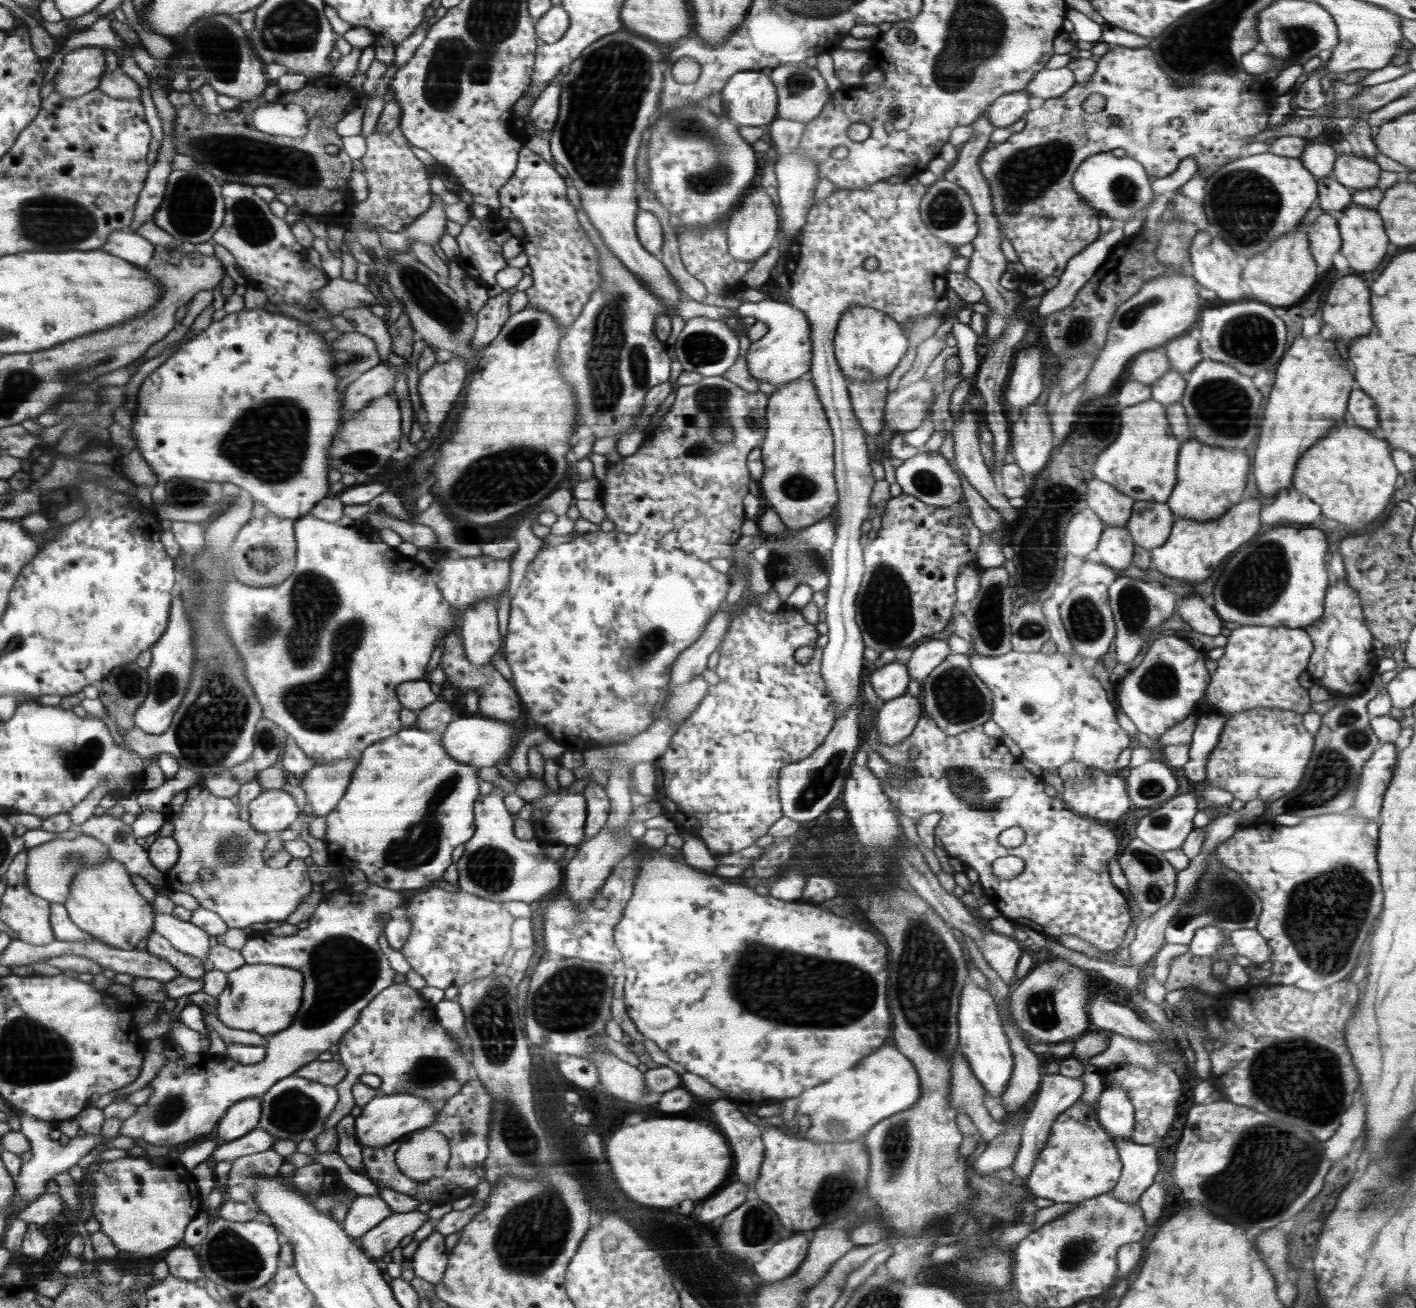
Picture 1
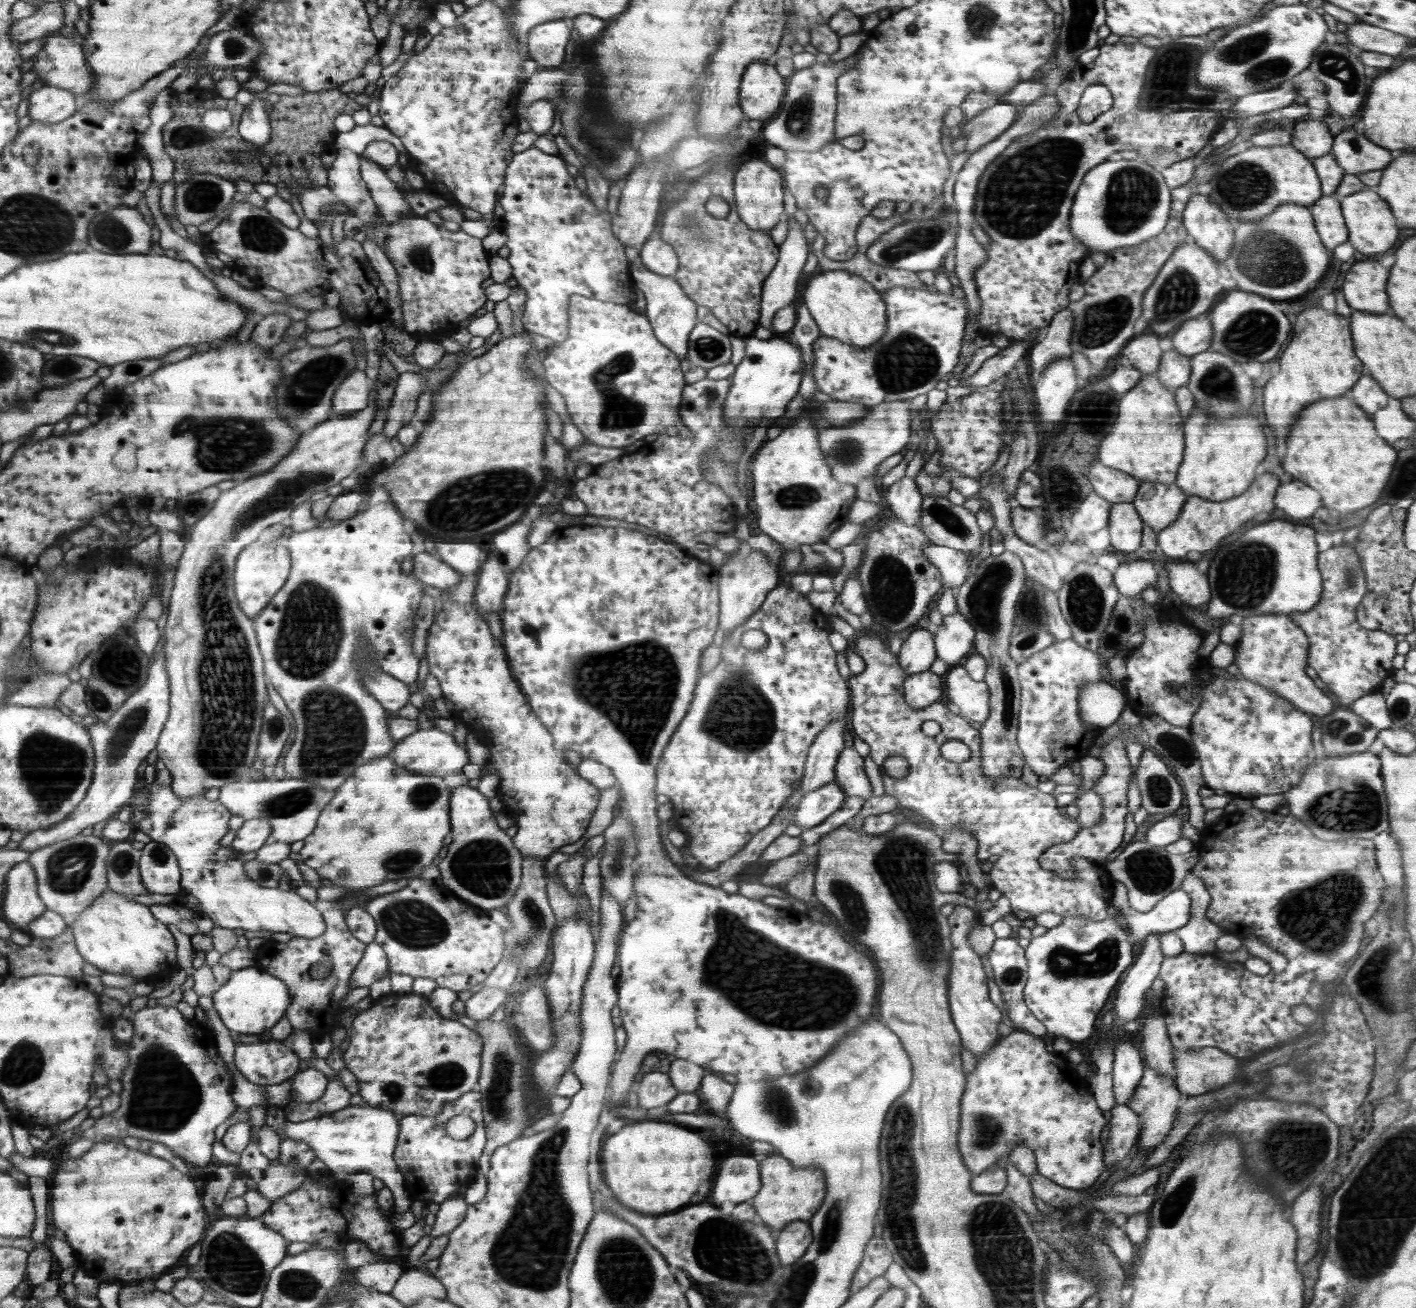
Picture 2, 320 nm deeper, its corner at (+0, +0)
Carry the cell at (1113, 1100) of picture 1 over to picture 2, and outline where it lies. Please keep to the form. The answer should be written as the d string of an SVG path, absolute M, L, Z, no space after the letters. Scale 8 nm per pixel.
M1122 1041L1115 1046L1112 1076L1118 1109L1125 1109L1125 1104L1134 1096L1144 1069L1140 1052L1130 1041Z

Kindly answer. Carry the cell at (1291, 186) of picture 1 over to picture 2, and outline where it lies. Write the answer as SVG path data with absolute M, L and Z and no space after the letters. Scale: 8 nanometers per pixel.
M1292 145L1251 146L1244 152L1228 157L1209 180L1212 190L1208 196L1227 214L1228 218L1244 222L1254 222L1268 216L1279 204L1291 202L1311 205L1322 196L1321 180L1313 161Z

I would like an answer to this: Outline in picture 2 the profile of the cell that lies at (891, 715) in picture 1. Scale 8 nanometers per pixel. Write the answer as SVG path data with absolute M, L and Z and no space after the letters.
M930 669L920 674L909 675L905 680L905 700L915 709L934 705L944 696L944 677L937 676Z

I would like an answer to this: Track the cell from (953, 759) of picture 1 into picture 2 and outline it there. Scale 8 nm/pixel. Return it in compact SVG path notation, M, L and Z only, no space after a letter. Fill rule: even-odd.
M862 631L851 644L850 649L861 656L865 662L864 670L858 675L852 675L849 683L850 688L853 689L852 708L849 714L852 734L861 738L870 747L869 756L880 768L885 792L897 800L898 807L914 810L920 816L924 816L926 820L930 820L930 824L934 824L934 830L940 836L948 829L972 831L978 841L977 857L985 865L990 856L999 854L998 860L987 866L988 876L990 876L991 887L1010 900L1013 912L1024 910L1024 912L1030 912L1034 917L1043 912L1052 912L1061 916L1085 916L1087 919L1097 921L1108 917L1108 908L1112 898L1110 890L1114 888L1114 882L1104 880L1100 864L1081 856L1074 856L1071 863L1076 878L1064 880L1054 875L1052 871L1042 869L1038 862L1040 855L1053 844L1072 840L1080 830L1079 822L1058 807L1056 799L1052 795L1040 792L1035 786L1034 792L1016 792L1016 798L1020 796L1018 800L1002 800L994 792L994 779L988 779L982 774L981 732L978 729L973 728L962 715L953 712L943 699L926 708L909 707L904 693L905 680L908 678L906 672L899 663L899 656L888 650L888 646L882 642L880 636L866 634L865 631ZM926 720L934 720L940 724L940 733L935 737L928 737L922 733L921 724ZM948 740L961 740L966 746L969 746L971 755L968 760L959 763L946 760L941 755L940 747ZM889 756L903 756L906 759L909 773L904 778L892 778L885 773L883 764Z

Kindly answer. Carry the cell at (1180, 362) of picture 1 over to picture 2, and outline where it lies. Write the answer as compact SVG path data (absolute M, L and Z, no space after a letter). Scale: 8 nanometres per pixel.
M1207 313L1201 314L1194 320L1185 320L1186 324L1174 332L1172 342L1168 344L1176 352L1191 357L1209 350L1212 342L1213 328Z

